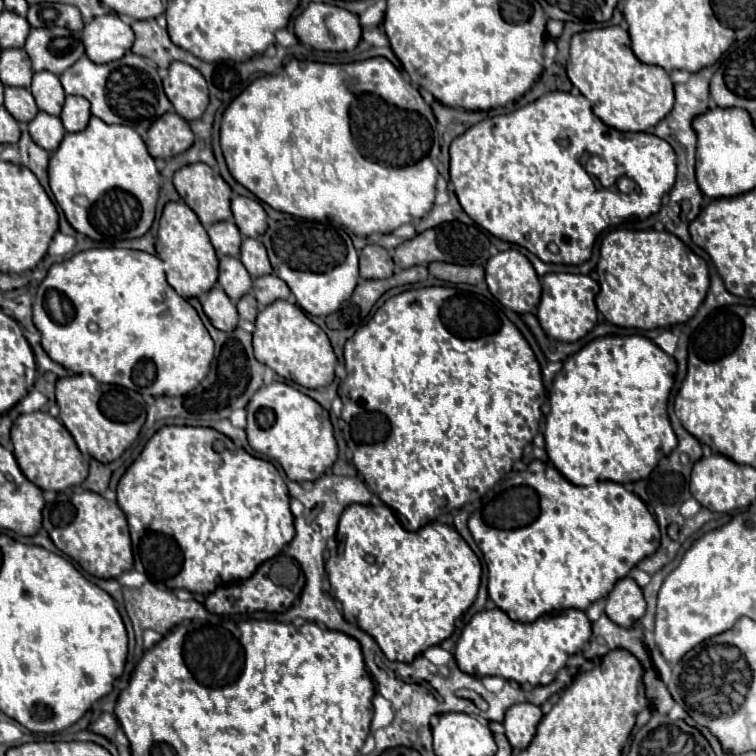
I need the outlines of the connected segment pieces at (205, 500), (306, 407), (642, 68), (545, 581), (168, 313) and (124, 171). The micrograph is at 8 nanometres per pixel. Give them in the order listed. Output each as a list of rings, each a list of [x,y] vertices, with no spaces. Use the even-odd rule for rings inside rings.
[[[165,426],[153,434],[153,438],[147,442],[139,458],[133,462],[133,466],[121,476],[119,486],[117,486],[117,504],[127,516],[129,530],[131,530],[131,540],[133,540],[133,550],[143,562],[143,568],[149,576],[151,582],[163,584],[165,588],[185,588],[193,594],[211,594],[217,586],[237,582],[237,580],[247,580],[253,576],[253,572],[263,564],[265,560],[277,556],[295,536],[293,528],[293,514],[289,510],[289,490],[279,474],[279,470],[263,458],[255,458],[247,454],[243,448],[237,448],[233,440],[227,436],[219,434],[213,428],[193,428],[193,426]]]
[[[271,382],[253,394],[247,404],[245,432],[249,446],[259,454],[277,460],[283,466],[287,478],[293,482],[313,482],[337,460],[337,442],[327,410],[285,382]]]
[[[609,26],[599,28],[591,32],[579,32],[571,38],[571,60],[566,66],[571,82],[579,92],[593,102],[593,112],[611,128],[617,128],[621,132],[645,132],[647,128],[661,122],[673,108],[673,82],[667,76],[667,72],[661,66],[649,66],[637,60],[637,56],[631,50],[629,34],[621,26]]]
[[[533,460],[527,466],[527,470],[523,470],[523,472],[509,474],[507,478],[503,478],[493,488],[493,492],[489,492],[487,496],[483,496],[483,506],[479,510],[475,510],[471,514],[471,518],[469,518],[469,530],[471,530],[477,546],[481,548],[483,560],[485,560],[487,570],[489,570],[489,596],[491,596],[491,600],[511,620],[517,620],[517,622],[535,622],[543,614],[549,614],[549,612],[555,612],[555,610],[565,610],[565,608],[587,610],[589,604],[593,604],[599,598],[605,598],[613,590],[615,582],[619,582],[621,578],[625,578],[633,566],[637,566],[643,558],[651,556],[659,548],[659,542],[661,542],[657,520],[651,516],[651,512],[647,510],[645,502],[641,502],[641,498],[637,498],[637,494],[627,492],[617,482],[599,482],[599,486],[575,486],[553,464],[541,462],[541,460]]]
[[[93,248],[93,250],[83,250],[79,254],[75,254],[73,258],[67,258],[59,264],[53,264],[45,276],[45,280],[39,284],[37,288],[37,296],[33,302],[33,324],[35,328],[41,332],[41,346],[43,350],[49,354],[51,360],[59,362],[61,366],[65,366],[67,370],[75,372],[75,374],[91,374],[93,378],[97,378],[103,384],[117,384],[117,386],[125,386],[129,390],[137,390],[139,394],[151,394],[151,396],[184,396],[193,388],[197,388],[201,384],[201,380],[205,378],[205,374],[209,372],[209,364],[213,360],[213,340],[207,332],[207,328],[203,326],[197,310],[183,300],[165,280],[165,270],[163,270],[163,260],[159,260],[153,254],[141,252],[141,250],[133,250],[126,248]]]
[[[91,118],[83,132],[67,134],[49,160],[49,186],[65,212],[69,224],[79,232],[99,242],[117,242],[143,236],[155,218],[155,204],[159,198],[161,174],[155,160],[147,152],[145,142],[131,126],[105,124],[99,118]]]

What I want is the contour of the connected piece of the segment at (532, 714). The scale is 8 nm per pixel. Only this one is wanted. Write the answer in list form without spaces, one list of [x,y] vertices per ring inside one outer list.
[[[529,702],[515,704],[505,714],[505,736],[515,750],[523,750],[529,746],[537,732],[537,724],[541,720],[541,708]]]

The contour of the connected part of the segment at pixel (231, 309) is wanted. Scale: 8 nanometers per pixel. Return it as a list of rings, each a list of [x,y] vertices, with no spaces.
[[[219,284],[207,292],[207,298],[203,300],[203,312],[207,314],[211,324],[223,332],[237,328],[237,322],[239,322],[237,308],[229,300],[229,296],[221,290]]]

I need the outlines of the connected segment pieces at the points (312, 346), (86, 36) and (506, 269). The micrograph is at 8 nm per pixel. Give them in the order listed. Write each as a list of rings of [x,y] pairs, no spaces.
[[[275,300],[259,312],[253,332],[253,348],[255,358],[261,364],[273,368],[279,376],[293,380],[303,388],[321,389],[335,380],[333,370],[337,356],[329,344],[327,334],[315,322],[311,322],[297,304],[291,304],[287,300]]]
[[[117,14],[93,18],[81,30],[85,54],[97,64],[107,64],[125,56],[133,46],[133,30]]]
[[[505,250],[499,252],[497,256],[493,256],[487,266],[485,266],[485,274],[487,274],[487,284],[491,294],[509,310],[517,312],[517,314],[525,314],[525,312],[535,312],[539,298],[541,298],[541,282],[539,276],[535,272],[535,268],[531,266],[531,262],[527,260],[527,256],[523,256],[519,250]]]

